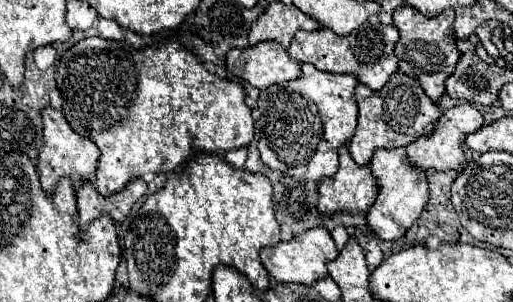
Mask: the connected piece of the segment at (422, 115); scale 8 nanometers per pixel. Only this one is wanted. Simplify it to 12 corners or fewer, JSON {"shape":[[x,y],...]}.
{"shape":[[399,72],[377,92],[357,84],[349,152],[367,166],[379,148],[431,134],[441,108]]}

